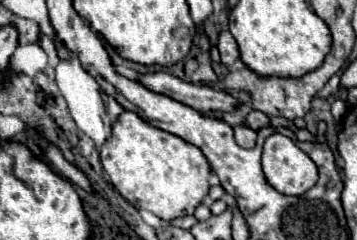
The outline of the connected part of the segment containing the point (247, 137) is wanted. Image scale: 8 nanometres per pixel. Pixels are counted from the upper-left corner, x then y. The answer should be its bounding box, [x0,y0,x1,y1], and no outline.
[234,124,256,146]

